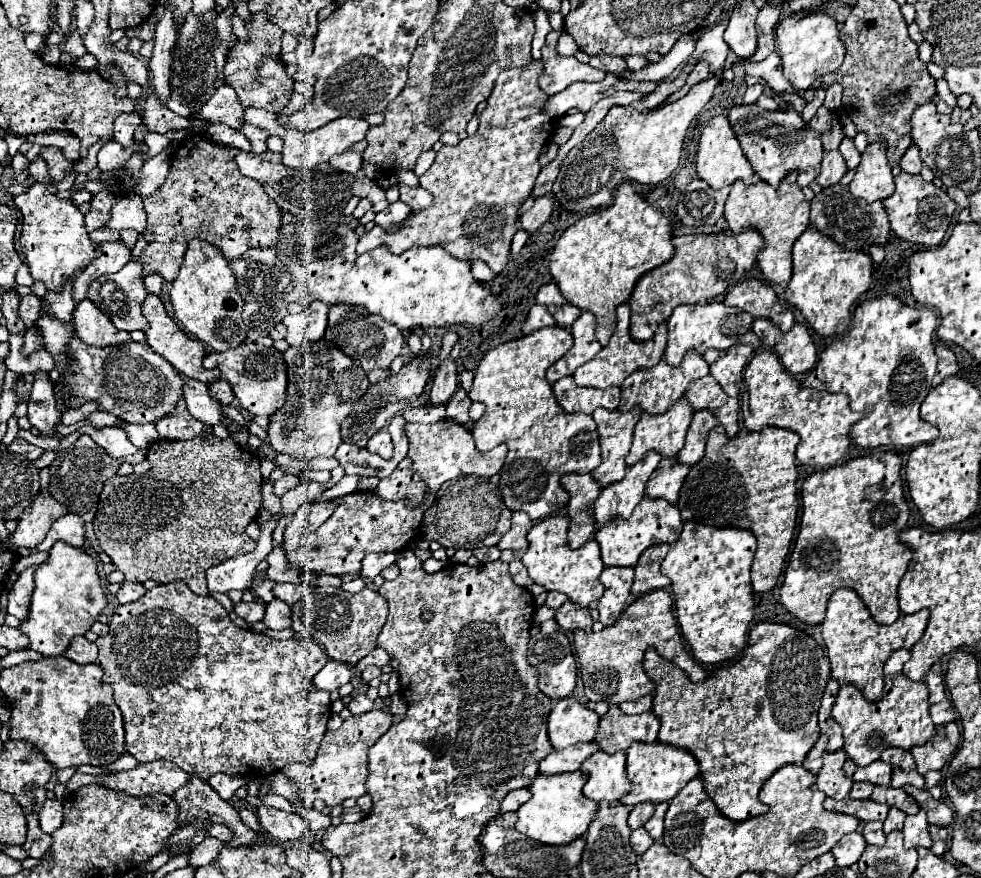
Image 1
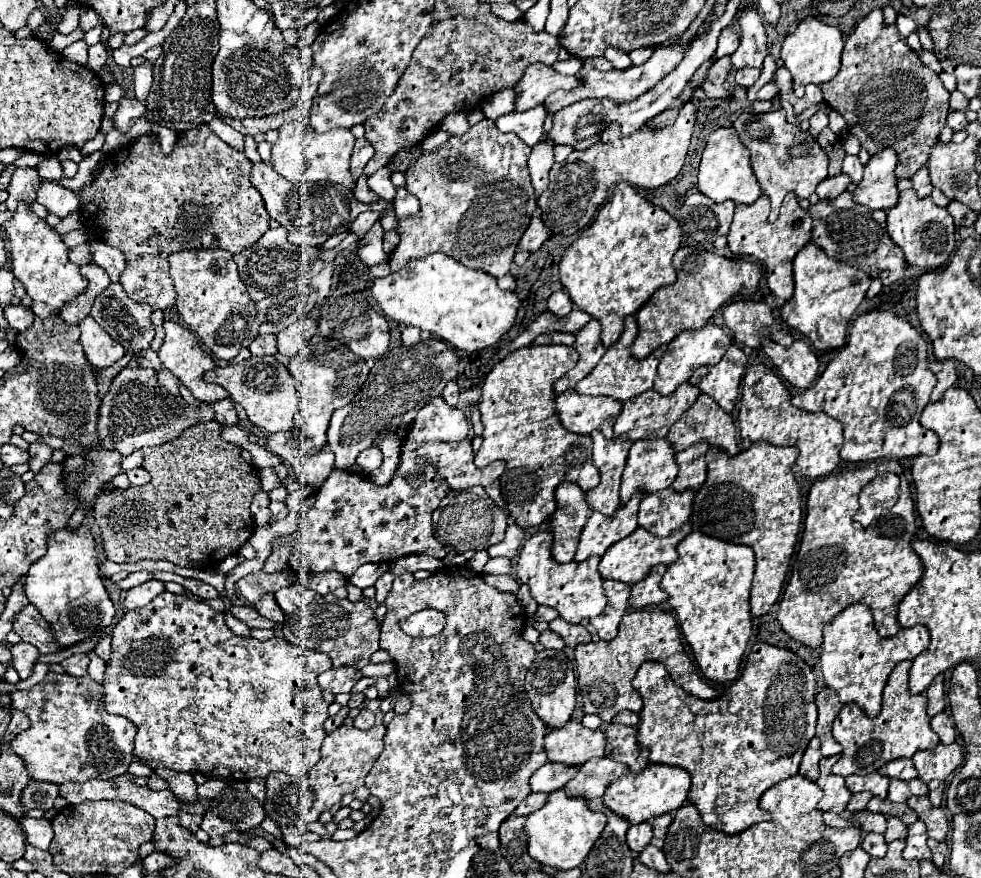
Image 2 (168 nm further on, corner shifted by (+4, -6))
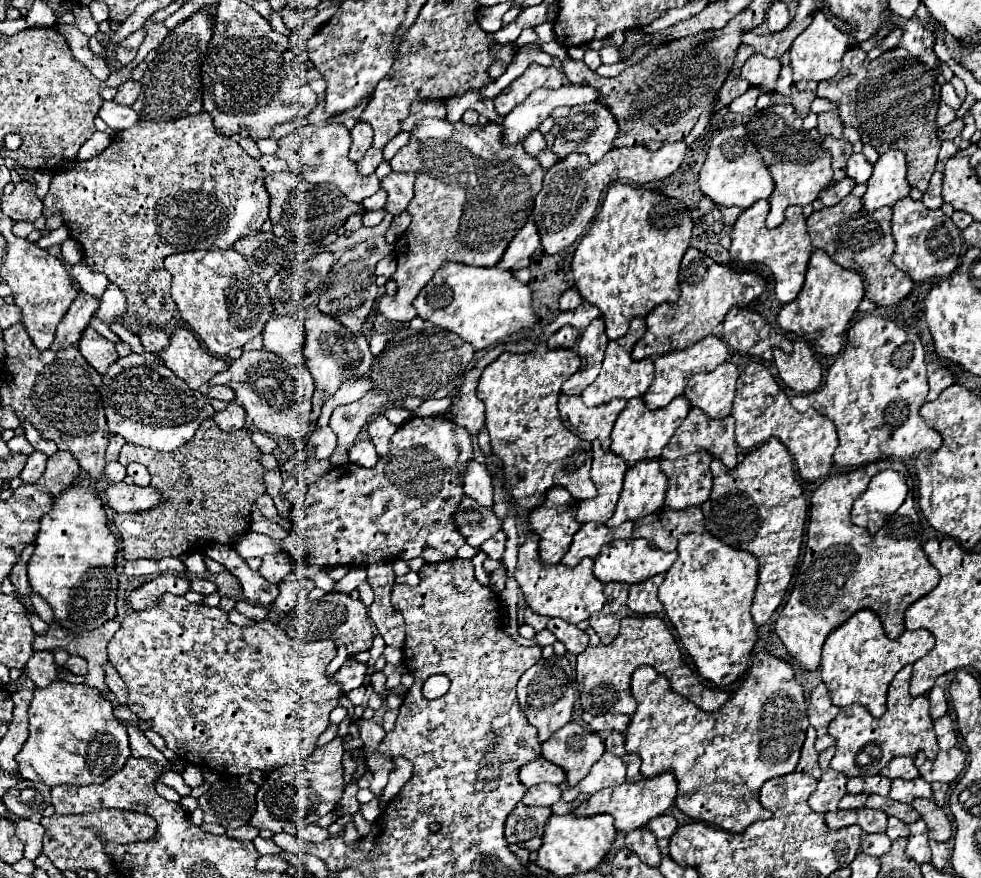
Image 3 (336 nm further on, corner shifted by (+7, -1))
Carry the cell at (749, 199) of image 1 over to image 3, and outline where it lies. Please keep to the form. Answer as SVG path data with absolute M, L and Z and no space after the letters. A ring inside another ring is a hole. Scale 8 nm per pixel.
M758 200L750 208L742 210L738 216L736 224L732 226L730 232L730 258L740 260L740 262L762 262L766 264L776 282L776 298L782 304L788 304L796 298L804 284L804 274L808 266L808 258L812 254L812 244L810 244L810 234L806 226L806 218L802 214L802 206L788 206L786 218L778 228L766 228L766 216L768 216L768 200Z

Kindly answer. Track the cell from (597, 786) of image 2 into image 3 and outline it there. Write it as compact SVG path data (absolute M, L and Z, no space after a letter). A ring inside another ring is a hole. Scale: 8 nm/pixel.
M606 752L592 766L592 770L588 772L588 776L584 780L580 780L572 788L564 788L562 790L562 800L572 802L572 800L582 798L582 796L592 796L598 790L608 788L608 786L616 786L616 784L620 784L624 780L626 780L626 764L618 756Z

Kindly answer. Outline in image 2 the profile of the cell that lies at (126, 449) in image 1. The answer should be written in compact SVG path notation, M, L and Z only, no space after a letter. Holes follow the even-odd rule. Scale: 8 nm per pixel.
M125 367L113 377L99 409L99 443L103 449L119 451L123 457L143 449L169 443L177 439L185 429L213 421L213 407L207 403L189 405L183 399L171 395L165 387L157 383L153 369Z

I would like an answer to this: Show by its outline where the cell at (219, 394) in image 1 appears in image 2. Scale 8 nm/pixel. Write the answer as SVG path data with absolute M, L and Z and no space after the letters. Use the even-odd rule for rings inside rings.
M223 399L223 401L215 401L211 403L213 409L215 409L215 421L221 423L221 425L237 425L239 423L239 417L235 413L235 407L229 399Z

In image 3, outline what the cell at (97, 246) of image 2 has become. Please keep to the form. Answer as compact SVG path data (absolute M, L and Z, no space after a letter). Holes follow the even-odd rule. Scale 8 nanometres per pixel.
M82 258L78 264L74 264L70 268L70 274L80 284L80 288L84 288L86 292L90 292L94 296L102 296L108 286L108 276L102 272L94 272L90 268L90 264L86 262L86 258Z

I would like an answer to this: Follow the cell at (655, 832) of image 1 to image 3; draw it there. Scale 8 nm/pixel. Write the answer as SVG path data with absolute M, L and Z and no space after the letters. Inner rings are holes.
M668 814L656 816L656 818L652 818L652 822L648 822L648 828L656 834L656 838L666 838L666 840L672 836L676 826L678 826L676 818L668 816Z

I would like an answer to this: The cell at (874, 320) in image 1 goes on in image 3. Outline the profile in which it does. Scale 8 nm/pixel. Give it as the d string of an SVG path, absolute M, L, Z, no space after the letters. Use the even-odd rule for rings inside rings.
M866 314L852 324L848 330L848 340L836 362L828 368L824 384L810 394L798 394L790 402L796 410L804 412L808 406L828 416L838 430L840 446L834 452L834 464L838 466L864 466L868 462L884 460L884 458L910 458L920 454L922 450L938 450L942 446L942 438L936 430L924 424L918 416L920 406L928 396L928 376L926 376L926 360L920 336L896 326L892 320Z

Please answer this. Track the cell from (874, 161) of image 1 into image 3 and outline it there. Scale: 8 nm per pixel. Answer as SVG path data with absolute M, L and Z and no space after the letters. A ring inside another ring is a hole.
M888 150L874 164L874 172L866 182L862 204L872 212L882 206L894 206L900 198L908 196L908 192L910 184L906 180L904 152Z

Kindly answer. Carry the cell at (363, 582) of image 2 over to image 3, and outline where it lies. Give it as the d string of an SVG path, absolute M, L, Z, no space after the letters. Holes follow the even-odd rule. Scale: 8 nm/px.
M350 568L348 570L348 574L340 580L340 582L336 582L336 588L334 588L334 592L344 592L344 594L350 594L358 584L362 584L366 580L366 568Z

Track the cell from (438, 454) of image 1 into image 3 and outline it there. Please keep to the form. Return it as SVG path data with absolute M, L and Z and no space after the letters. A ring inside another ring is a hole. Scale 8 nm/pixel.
M468 460L466 470L462 474L462 482L466 496L478 500L482 506L492 506L492 474L484 464Z

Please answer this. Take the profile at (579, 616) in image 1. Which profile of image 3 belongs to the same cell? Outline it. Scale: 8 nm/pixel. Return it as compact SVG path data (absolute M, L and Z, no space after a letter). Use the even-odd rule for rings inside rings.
M552 618L546 626L564 646L568 652L572 654L580 654L586 650L588 646L588 634L584 630L580 630L578 626L572 626L568 622L564 622L562 618Z

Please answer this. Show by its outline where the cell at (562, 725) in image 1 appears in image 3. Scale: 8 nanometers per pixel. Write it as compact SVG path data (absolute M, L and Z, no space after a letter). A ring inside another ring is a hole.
M568 722L542 744L542 756L566 772L570 786L580 782L604 752L606 748L600 734L586 730L578 722Z

